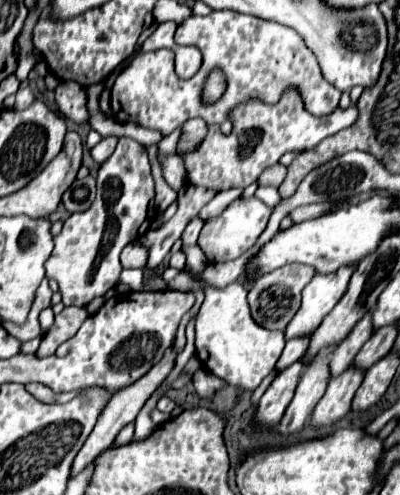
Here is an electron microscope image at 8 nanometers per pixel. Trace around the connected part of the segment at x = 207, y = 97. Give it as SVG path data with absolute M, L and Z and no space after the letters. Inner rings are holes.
M212 69L206 77L206 83L202 87L202 103L204 105L212 105L216 103L222 95L224 95L224 89L226 89L226 77L220 69Z

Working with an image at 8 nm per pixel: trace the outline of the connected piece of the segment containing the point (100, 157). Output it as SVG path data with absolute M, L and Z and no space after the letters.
M104 137L104 139L102 139L102 141L100 141L92 151L90 151L92 157L94 157L94 161L96 161L96 163L104 163L104 161L114 153L116 141L118 141L116 137L108 137L108 139Z

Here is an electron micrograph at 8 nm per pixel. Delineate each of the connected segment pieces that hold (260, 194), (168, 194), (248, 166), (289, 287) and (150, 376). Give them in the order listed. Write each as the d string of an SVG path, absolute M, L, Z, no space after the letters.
M258 187L258 189L256 189L256 197L258 197L260 201L264 201L268 207L276 207L278 201L281 201L277 187Z
M157 146L146 147L146 151L150 159L152 176L155 182L155 207L158 212L164 212L168 205L175 201L177 192L162 183L162 175L160 175L160 167L158 167Z
M288 89L288 93L284 93L284 97L276 105L262 105L260 101L238 105L230 113L232 131L228 135L224 135L216 125L210 125L202 145L194 153L182 157L188 181L194 185L206 185L208 189L216 191L230 187L244 189L254 183L268 165L276 165L286 151L312 149L322 139L346 127L352 127L356 119L356 109L336 109L326 117L314 117L312 113L306 113L302 99L292 89Z
M284 265L270 273L264 273L256 279L256 283L248 291L248 305L252 309L252 319L264 329L280 329L284 331L286 325L292 321L296 311L300 309L300 293L314 277L314 269L308 265Z
M170 347L170 349L166 349L166 353L164 353L164 357L144 375L144 377L140 377L134 385L128 385L126 389L120 389L110 401L108 401L108 405L104 407L104 411L100 413L100 417L98 417L98 421L96 421L96 427L94 427L94 431L90 433L90 437L86 439L86 443L84 443L84 447L80 449L80 453L76 455L76 459L74 459L74 465L72 465L72 477L74 475L78 475L88 463L92 463L92 459L96 459L98 457L98 453L100 451L104 451L104 449L108 449L112 443L114 443L114 439L116 439L116 435L118 435L118 431L122 429L122 427L126 427L128 423L132 423L134 419L136 419L136 415L138 415L138 411L144 407L144 403L150 399L150 395L164 383L164 379L168 377L168 373L172 371L172 367L174 367L174 363L176 363L176 351Z

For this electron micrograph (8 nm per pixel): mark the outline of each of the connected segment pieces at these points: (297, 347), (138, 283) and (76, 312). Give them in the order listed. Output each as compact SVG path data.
M310 335L288 339L288 341L286 341L286 347L284 347L284 351L282 351L282 357L278 359L276 369L282 371L282 369L286 369L288 365L292 365L294 361L304 359L304 357L306 357L306 351L308 351L308 345L310 345Z
M123 269L120 282L130 286L132 291L142 291L144 269Z
M64 307L64 311L56 315L50 331L42 335L42 341L40 341L36 355L38 357L54 355L54 351L78 331L78 325L82 325L84 319L86 319L84 307Z

